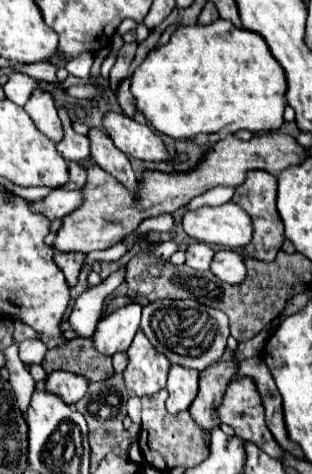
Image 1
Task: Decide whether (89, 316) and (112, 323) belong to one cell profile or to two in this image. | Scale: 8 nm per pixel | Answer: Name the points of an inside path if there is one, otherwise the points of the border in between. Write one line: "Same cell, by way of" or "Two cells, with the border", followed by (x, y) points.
Two cells, with the border (90, 337), (91, 334), (93, 334), (93, 332), (95, 331), (96, 325), (99, 323), (99, 320), (102, 317), (104, 317), (104, 315)

